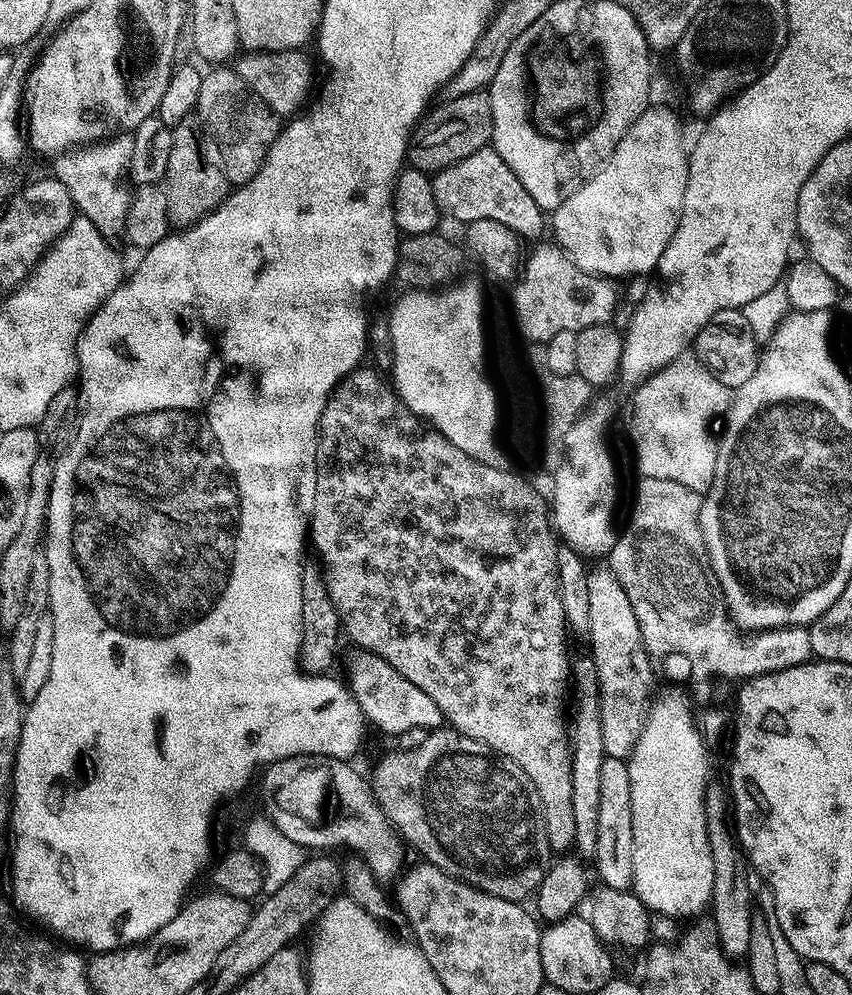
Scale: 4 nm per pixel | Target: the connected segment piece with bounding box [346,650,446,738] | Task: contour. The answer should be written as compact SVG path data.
M363 650L353 651L353 656L348 660L348 680L346 687L352 693L352 697L358 702L365 721L372 724L380 732L385 732L389 738L395 738L404 730L414 727L433 728L441 727L446 718L434 706L434 698L429 698L414 682L402 678L390 662L378 658L373 652Z

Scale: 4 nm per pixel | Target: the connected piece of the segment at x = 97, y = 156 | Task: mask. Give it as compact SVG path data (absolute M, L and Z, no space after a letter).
M122 130L106 142L78 149L74 157L65 153L57 153L53 157L51 173L70 191L75 209L90 218L90 222L109 240L115 239L115 235L123 231L125 216L129 210L131 193L124 188L122 182L133 152L134 134Z

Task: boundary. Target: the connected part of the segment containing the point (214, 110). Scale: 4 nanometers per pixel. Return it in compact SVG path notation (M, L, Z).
M216 66L202 75L202 88L198 90L198 102L195 115L204 123L203 131L212 135L216 143L215 155L224 167L229 185L249 184L263 166L268 151L278 135L278 117L276 113L258 98L242 82L242 78L231 67Z

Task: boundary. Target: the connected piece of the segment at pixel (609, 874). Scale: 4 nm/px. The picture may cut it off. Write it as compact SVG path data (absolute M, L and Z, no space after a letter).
M605 756L602 762L600 805L598 806L598 830L594 863L600 871L599 879L615 888L631 889L633 830L630 818L630 780L628 765L621 757Z

